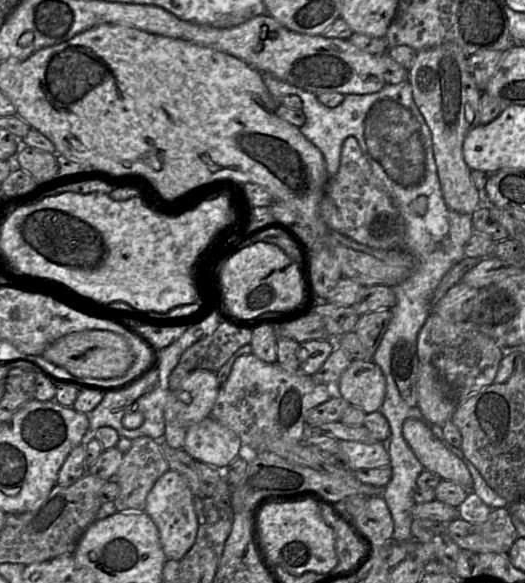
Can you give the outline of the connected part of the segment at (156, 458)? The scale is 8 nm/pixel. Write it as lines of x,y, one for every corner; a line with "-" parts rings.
142,436
132,440
131,448
124,453
122,463
113,479
119,485
119,494
113,501
117,512
144,511
146,498
156,481
170,469
157,440

